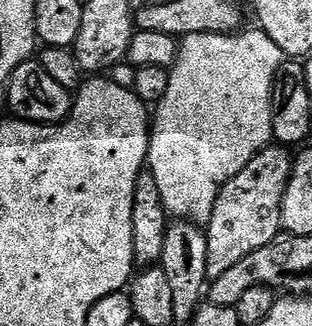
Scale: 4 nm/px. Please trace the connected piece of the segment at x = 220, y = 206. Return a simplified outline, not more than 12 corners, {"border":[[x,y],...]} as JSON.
{"border":[[263,148],[222,186],[206,274],[281,235],[293,153]]}

